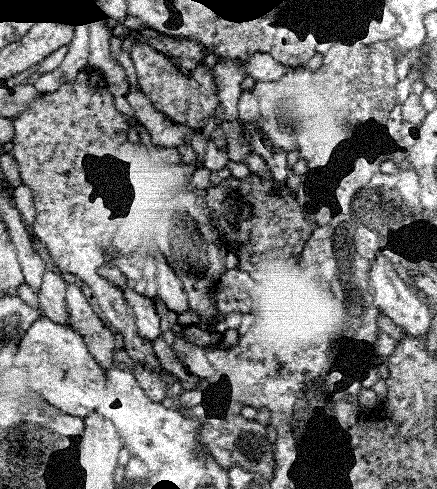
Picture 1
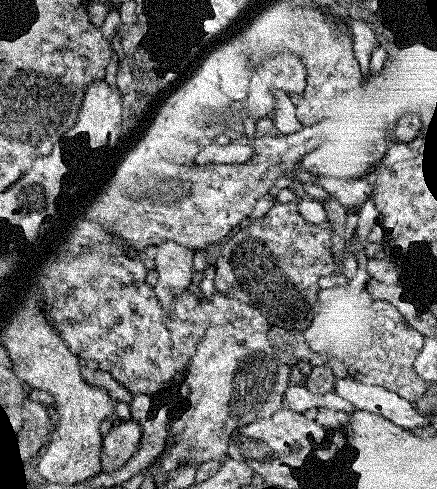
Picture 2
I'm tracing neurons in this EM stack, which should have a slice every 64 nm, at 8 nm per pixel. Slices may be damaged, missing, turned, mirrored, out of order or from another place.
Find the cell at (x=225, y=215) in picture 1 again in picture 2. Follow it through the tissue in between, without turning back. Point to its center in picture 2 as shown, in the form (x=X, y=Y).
(x=274, y=265)

